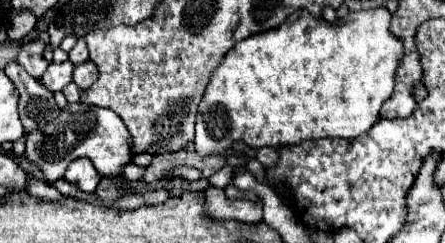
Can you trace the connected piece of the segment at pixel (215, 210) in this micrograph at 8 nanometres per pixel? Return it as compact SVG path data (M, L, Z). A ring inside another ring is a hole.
M208 187L206 195L206 213L212 219L238 219L242 223L262 221L262 201L246 199L228 199L222 189Z

